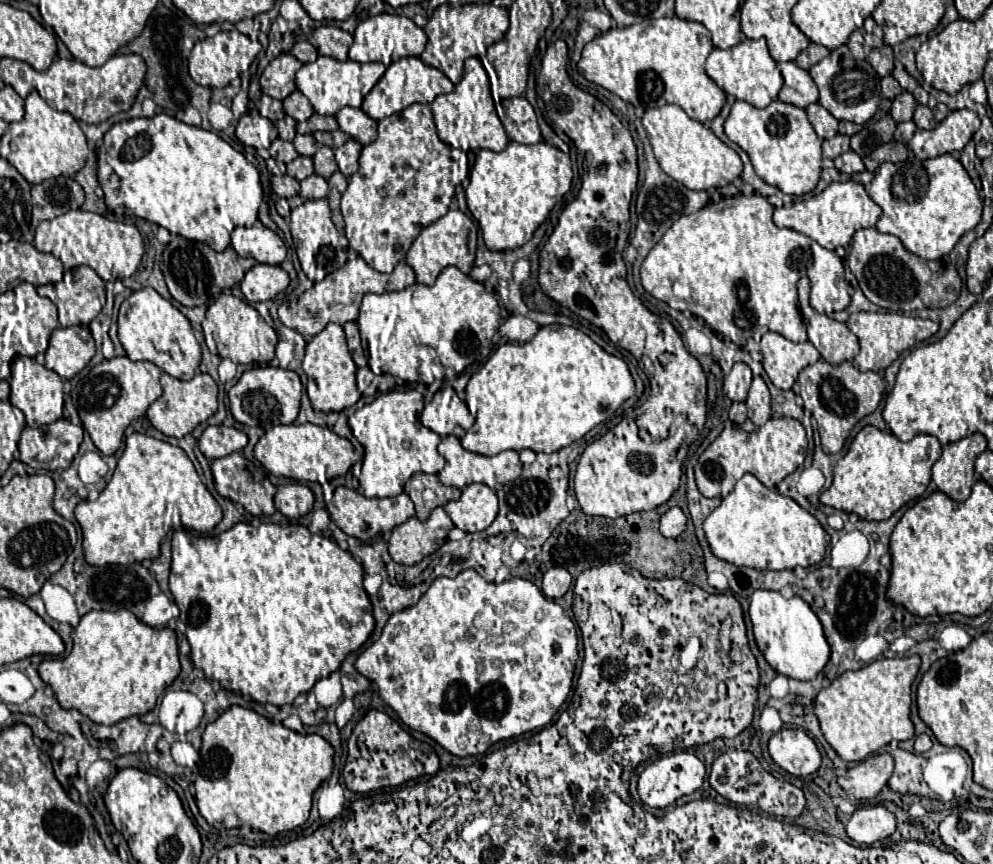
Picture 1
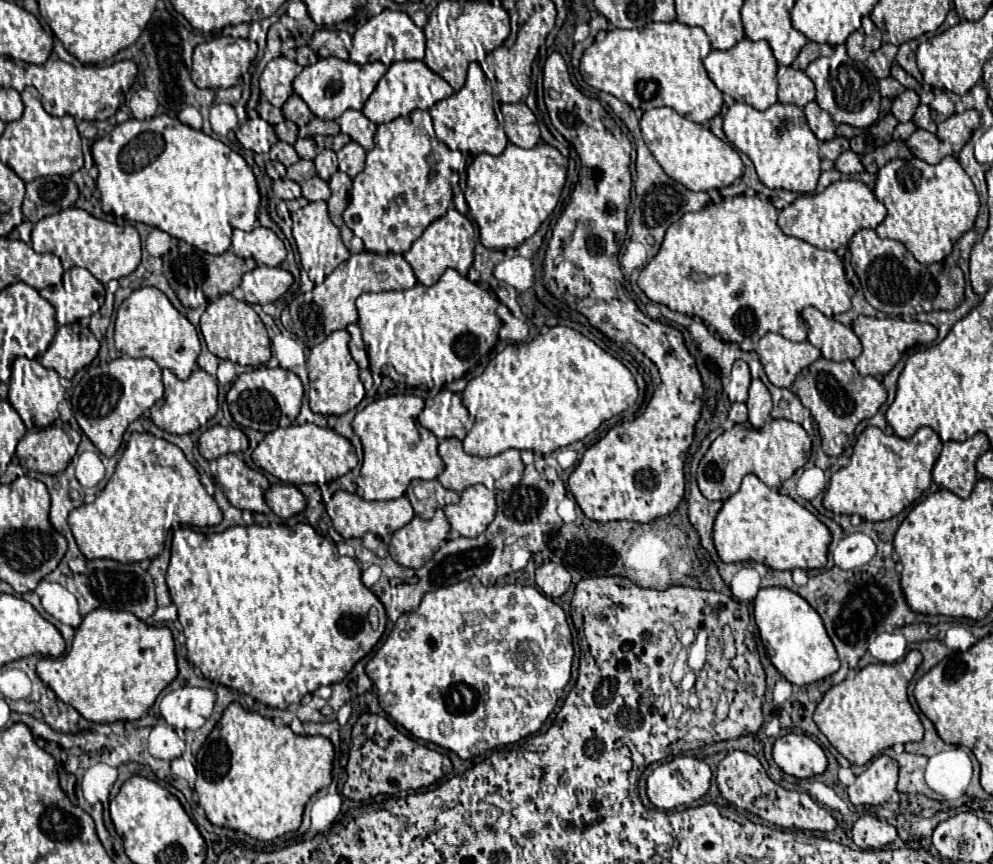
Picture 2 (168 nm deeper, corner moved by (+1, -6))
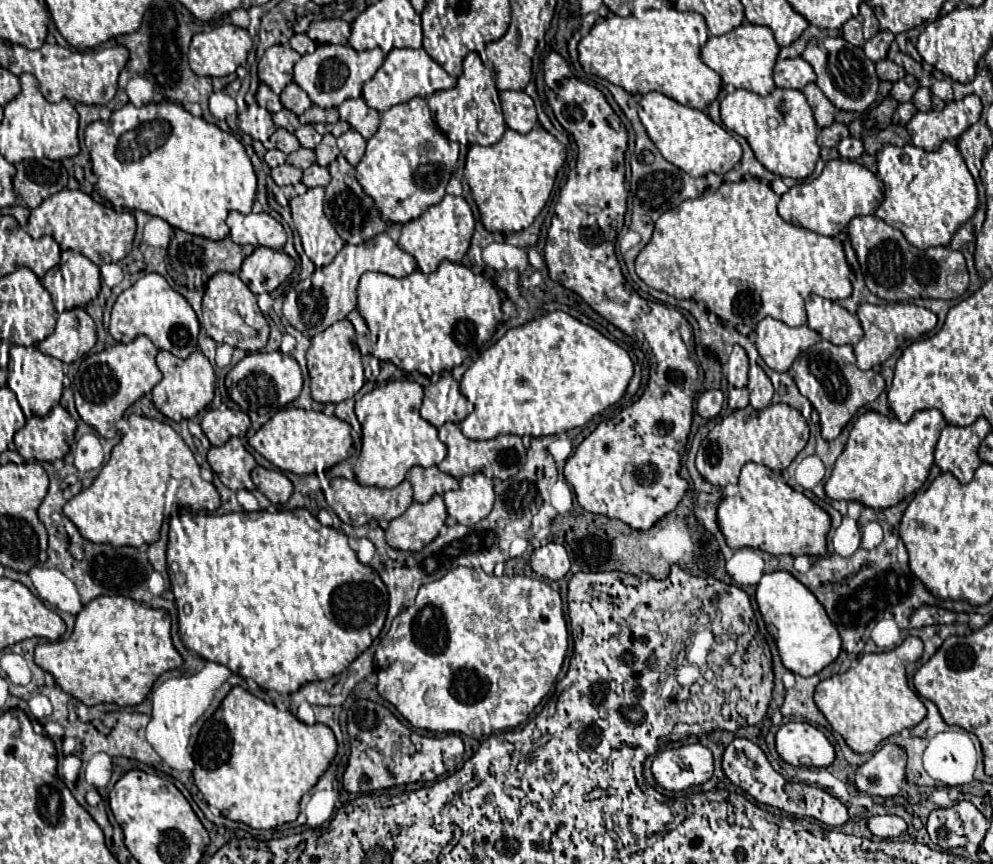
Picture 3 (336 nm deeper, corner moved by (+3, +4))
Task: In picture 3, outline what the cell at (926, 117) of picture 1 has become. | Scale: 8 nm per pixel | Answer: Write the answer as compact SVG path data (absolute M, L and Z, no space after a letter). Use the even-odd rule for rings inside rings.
M919 87L917 93L913 95L913 105L917 105L919 111L929 111L931 109L931 91L927 87Z

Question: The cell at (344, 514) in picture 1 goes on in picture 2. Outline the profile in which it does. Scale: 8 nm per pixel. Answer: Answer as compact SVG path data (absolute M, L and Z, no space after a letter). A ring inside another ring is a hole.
M337 491L331 497L327 505L327 513L333 521L335 531L347 539L361 539L365 533L373 533L379 539L389 539L397 529L401 529L415 517L413 507L405 495L393 501L365 501L359 495L347 491Z

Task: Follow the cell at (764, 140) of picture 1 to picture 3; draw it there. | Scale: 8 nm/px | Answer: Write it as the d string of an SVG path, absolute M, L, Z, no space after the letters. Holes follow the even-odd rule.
M735 89L721 101L721 119L727 129L739 133L751 145L755 157L779 177L807 179L819 159L817 123L805 95L797 89L775 89L761 97L747 89Z

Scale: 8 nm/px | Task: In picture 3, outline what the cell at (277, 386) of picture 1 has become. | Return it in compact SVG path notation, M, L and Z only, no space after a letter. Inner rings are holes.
M255 351L247 353L225 377L227 393L229 397L243 409L243 411L253 411L259 415L273 415L279 409L283 409L287 403L291 403L299 393L301 393L301 369L299 363L281 351L265 353L265 351Z

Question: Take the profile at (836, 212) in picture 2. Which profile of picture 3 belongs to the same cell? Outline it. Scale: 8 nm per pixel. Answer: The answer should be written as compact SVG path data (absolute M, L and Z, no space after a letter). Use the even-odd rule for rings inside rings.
M849 159L827 161L823 173L817 179L797 183L779 201L779 215L791 223L811 229L821 235L839 235L847 223L857 215L875 215L883 201L881 181L863 165Z

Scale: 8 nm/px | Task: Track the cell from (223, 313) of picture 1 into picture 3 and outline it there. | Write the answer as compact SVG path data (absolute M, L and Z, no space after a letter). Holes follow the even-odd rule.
M215 273L207 281L203 295L203 327L217 343L227 343L243 351L261 351L269 339L269 323L257 307L257 297L235 273Z

